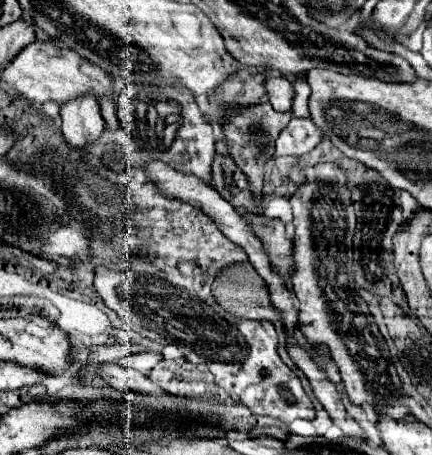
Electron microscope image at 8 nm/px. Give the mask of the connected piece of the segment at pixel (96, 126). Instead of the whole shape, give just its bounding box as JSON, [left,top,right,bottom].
[61,97,103,147]

